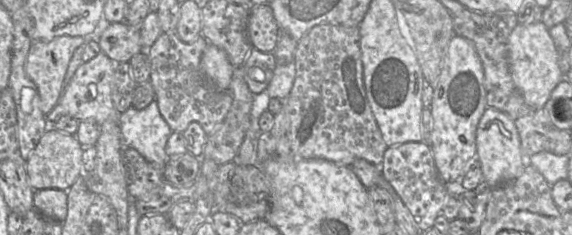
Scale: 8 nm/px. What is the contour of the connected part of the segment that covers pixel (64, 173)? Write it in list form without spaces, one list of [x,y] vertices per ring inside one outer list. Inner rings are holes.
[[[53,124],[48,126],[35,149],[26,160],[28,182],[32,189],[54,189],[68,191],[75,181],[84,174],[82,155],[84,148],[76,135],[55,130]]]

